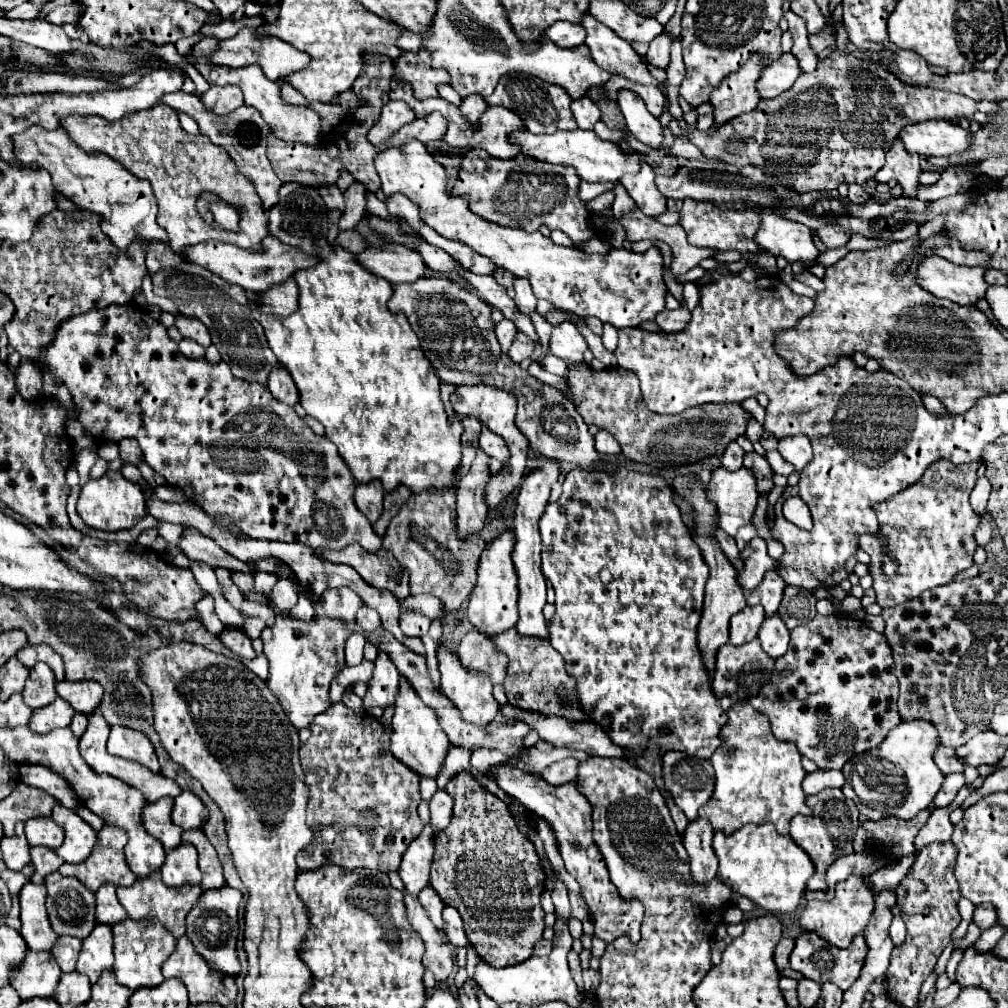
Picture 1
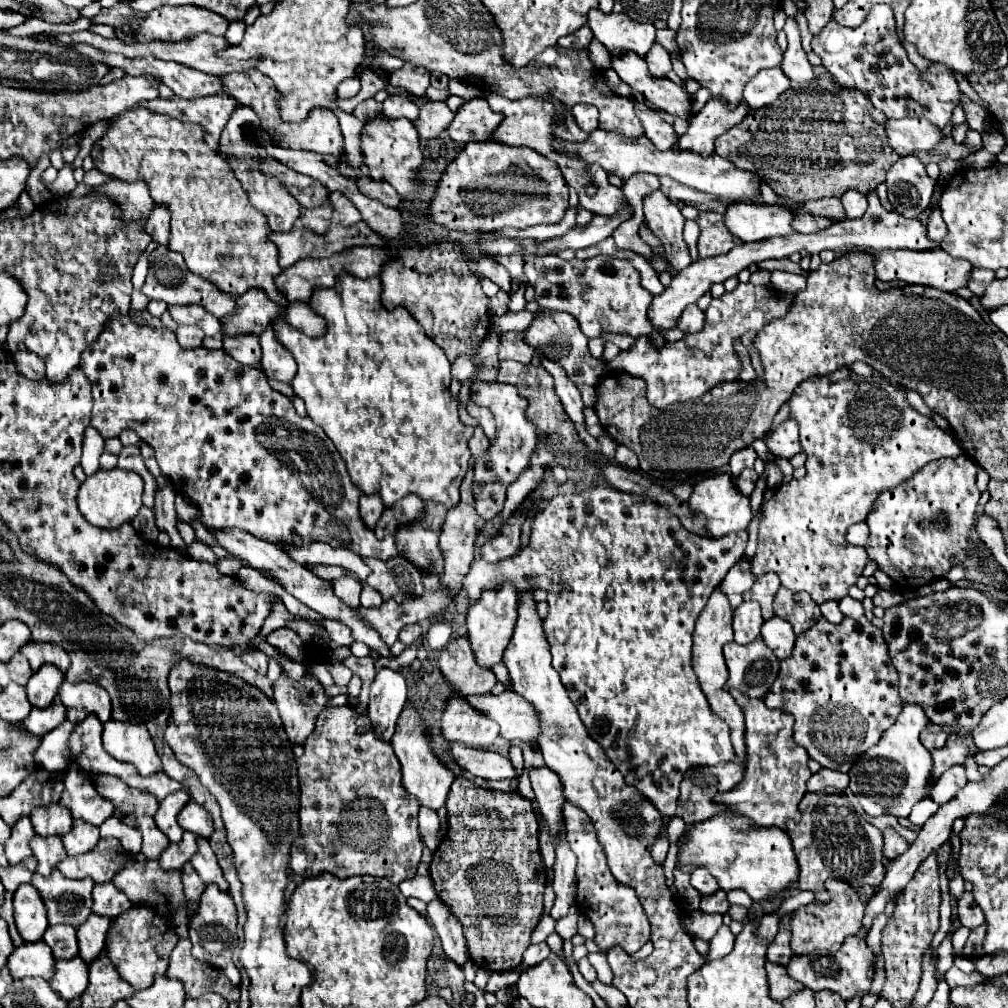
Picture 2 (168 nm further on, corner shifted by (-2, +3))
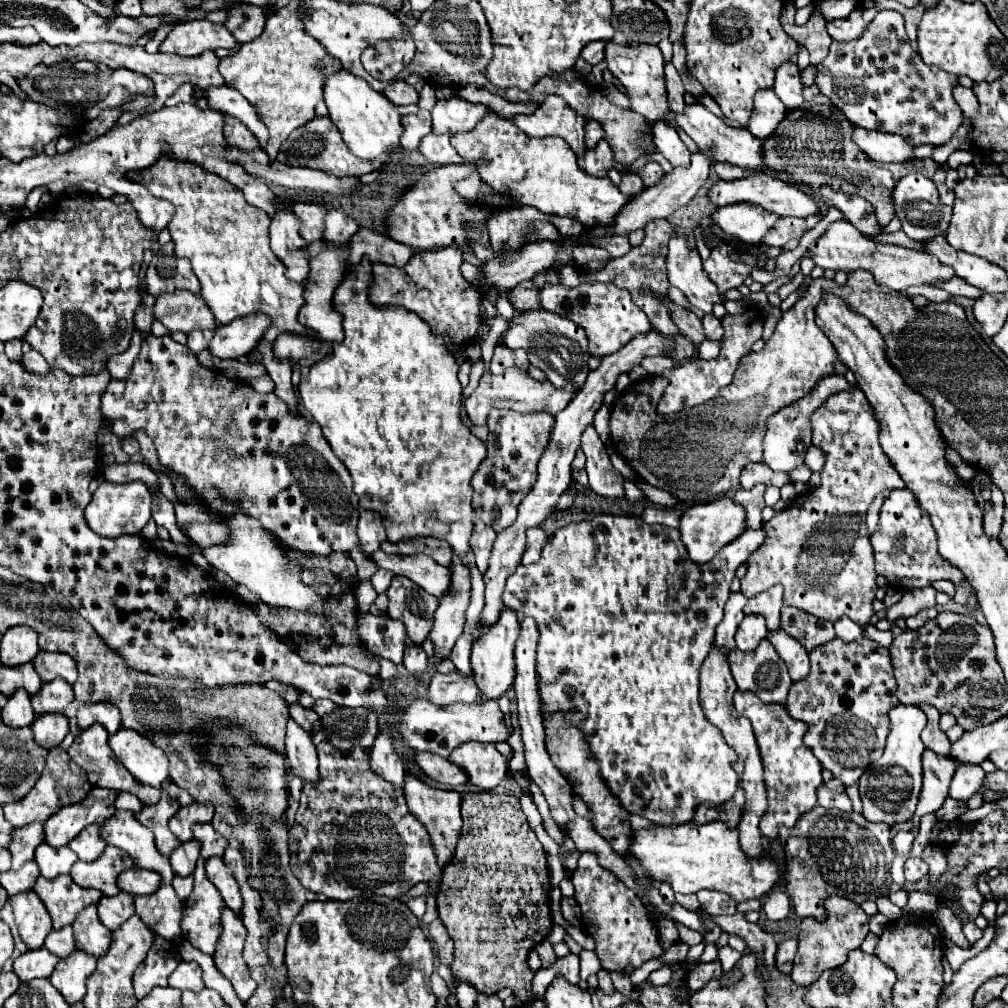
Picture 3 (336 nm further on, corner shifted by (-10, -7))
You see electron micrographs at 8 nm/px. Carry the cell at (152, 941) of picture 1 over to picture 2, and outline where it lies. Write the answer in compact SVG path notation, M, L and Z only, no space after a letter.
M133 906L113 920L107 932L107 954L123 980L127 980L135 990L145 990L153 984L153 978L157 974L163 976L167 972L169 954L175 948L177 940L179 938L173 926L167 924L161 916L155 916L155 912L149 908Z

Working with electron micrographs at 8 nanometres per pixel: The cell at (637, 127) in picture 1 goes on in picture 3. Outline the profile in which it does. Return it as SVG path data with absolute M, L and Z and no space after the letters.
M655 122L653 142L655 142L655 148L665 156L665 160L671 166L689 166L691 152L681 142L677 130L671 128L667 122Z

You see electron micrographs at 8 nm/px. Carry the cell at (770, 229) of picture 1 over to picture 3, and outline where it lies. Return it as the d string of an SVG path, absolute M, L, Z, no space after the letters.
M739 202L717 208L711 218L725 234L737 236L749 244L759 244L763 234L767 234L779 216L763 210L761 206Z

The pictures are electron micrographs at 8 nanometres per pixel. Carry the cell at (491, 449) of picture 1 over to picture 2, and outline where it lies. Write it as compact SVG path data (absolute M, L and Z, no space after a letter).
M469 402L469 406L467 406L467 412L479 422L479 426L483 428L483 432L485 432L485 436L489 438L489 442L495 438L495 420L493 420L493 414L487 410L487 408L481 408L481 406L477 406L477 404L471 404Z

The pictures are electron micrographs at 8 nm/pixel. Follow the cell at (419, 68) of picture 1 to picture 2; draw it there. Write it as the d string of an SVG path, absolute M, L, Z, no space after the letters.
M409 62L403 64L401 70L393 70L389 76L391 86L403 86L415 96L425 96L429 88L429 70L423 66L411 66Z

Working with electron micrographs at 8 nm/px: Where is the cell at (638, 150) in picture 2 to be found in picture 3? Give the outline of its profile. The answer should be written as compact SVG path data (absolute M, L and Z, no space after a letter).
M747 176L747 178L739 178L739 180L731 180L731 182L717 182L711 190L709 190L709 198L715 206L727 206L727 204L737 204L737 202L749 202L749 204L757 204L761 208L765 208L767 212L773 212L777 216L797 216L797 218L807 218L811 214L819 214L819 206L815 204L815 200L807 198L803 192L795 190L793 186L787 186L775 178L769 176Z

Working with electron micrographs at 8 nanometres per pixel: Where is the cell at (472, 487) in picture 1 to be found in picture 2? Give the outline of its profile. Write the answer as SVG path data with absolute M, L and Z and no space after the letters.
M469 466L463 484L461 484L461 502L447 512L443 532L441 532L441 550L445 556L445 576L441 578L441 586L451 588L453 592L459 592L461 578L467 574L473 558L475 558L475 544L481 538L481 532L477 530L477 520L479 514L475 510L475 498L473 498L473 466Z

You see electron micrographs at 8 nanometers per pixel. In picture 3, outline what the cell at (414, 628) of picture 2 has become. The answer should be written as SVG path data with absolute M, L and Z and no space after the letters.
M407 646L405 650L405 656L403 656L403 666L407 668L407 672L411 672L413 676L421 674L427 670L427 664L429 664L429 658L425 654L425 650L421 646Z

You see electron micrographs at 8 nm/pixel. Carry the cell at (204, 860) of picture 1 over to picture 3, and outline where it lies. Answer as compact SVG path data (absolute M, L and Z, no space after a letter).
M209 858L207 860L207 876L217 886L217 890L221 892L225 906L239 914L241 906L243 906L243 898L241 898L241 892L239 892L239 886L237 886L233 872L223 864L221 858Z

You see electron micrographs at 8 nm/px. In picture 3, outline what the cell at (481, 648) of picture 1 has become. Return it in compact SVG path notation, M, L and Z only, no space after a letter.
M455 672L451 674L435 674L429 684L429 702L437 706L449 706L455 702L471 704L479 696L473 678L463 678Z

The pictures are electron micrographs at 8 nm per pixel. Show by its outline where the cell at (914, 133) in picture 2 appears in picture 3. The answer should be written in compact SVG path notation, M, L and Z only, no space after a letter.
M855 128L853 142L859 150L875 162L909 162L913 160L913 146L907 146L897 134L875 134L871 130Z

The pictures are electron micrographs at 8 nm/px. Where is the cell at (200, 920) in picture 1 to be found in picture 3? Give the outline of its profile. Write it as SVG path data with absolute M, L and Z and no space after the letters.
M223 908L221 926L223 926L223 932L219 936L217 950L215 950L215 956L213 956L215 966L233 984L237 996L243 1002L247 1002L257 988L257 984L251 978L251 974L247 970L247 964L243 962L243 956L241 956L247 930L241 922L241 916L235 914L233 910L227 910L227 908Z

